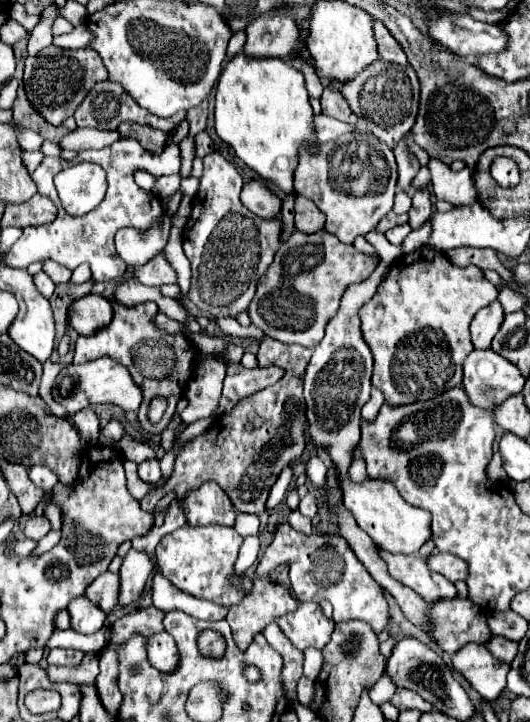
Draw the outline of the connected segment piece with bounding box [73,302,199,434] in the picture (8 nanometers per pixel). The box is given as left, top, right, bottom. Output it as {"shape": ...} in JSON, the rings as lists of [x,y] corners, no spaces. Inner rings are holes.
{"shape":[[[143,302],[143,304],[135,306],[135,308],[123,308],[121,304],[115,304],[115,306],[117,306],[117,314],[113,316],[113,322],[107,328],[99,330],[93,336],[79,336],[77,338],[73,364],[83,364],[83,362],[99,358],[103,354],[109,354],[111,358],[115,358],[121,364],[125,364],[129,368],[131,376],[135,378],[135,382],[143,388],[145,398],[143,398],[141,408],[139,408],[141,426],[149,434],[161,434],[163,428],[169,424],[179,398],[185,392],[187,380],[191,378],[191,370],[195,366],[195,360],[197,360],[199,352],[197,352],[195,346],[191,346],[187,336],[181,336],[181,334],[171,336],[171,334],[165,334],[165,332],[157,332],[153,328],[151,320],[159,310],[155,302]],[[159,386],[161,386],[161,396],[167,398],[167,410],[165,410],[163,418],[157,424],[153,424],[147,418],[147,412],[149,412],[151,400],[155,396],[159,396]]]}

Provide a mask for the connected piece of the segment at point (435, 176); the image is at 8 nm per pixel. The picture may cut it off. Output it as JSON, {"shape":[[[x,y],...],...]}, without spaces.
{"shape":[[[429,160],[433,192],[437,200],[447,200],[453,204],[475,204],[477,192],[473,186],[473,170],[463,168],[461,172],[451,170],[451,166],[443,164],[441,160]]]}

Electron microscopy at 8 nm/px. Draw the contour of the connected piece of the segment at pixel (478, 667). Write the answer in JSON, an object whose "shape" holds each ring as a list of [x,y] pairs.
{"shape":[[[465,644],[451,656],[453,668],[485,698],[495,700],[505,688],[509,664],[497,660],[483,644]]]}

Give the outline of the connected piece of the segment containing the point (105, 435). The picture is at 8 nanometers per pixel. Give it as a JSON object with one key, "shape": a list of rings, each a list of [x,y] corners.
{"shape":[[[109,420],[107,426],[103,426],[101,430],[101,436],[99,436],[99,446],[111,446],[115,440],[121,438],[121,430],[123,430],[123,424],[119,420]]]}

